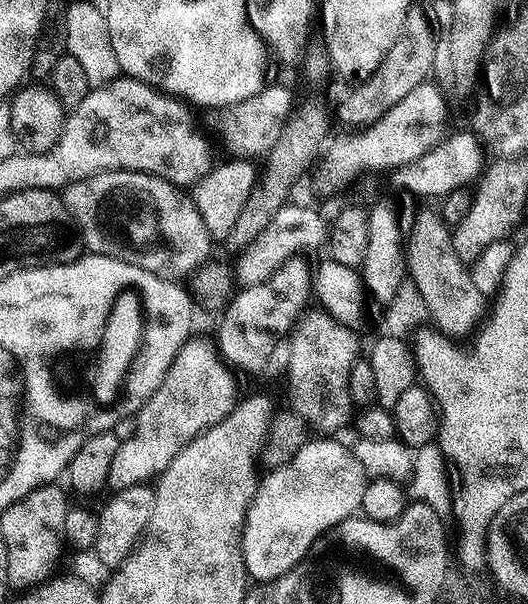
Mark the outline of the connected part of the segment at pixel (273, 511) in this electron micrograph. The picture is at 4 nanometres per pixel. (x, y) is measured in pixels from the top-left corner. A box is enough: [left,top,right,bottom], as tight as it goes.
[242,438,367,582]

